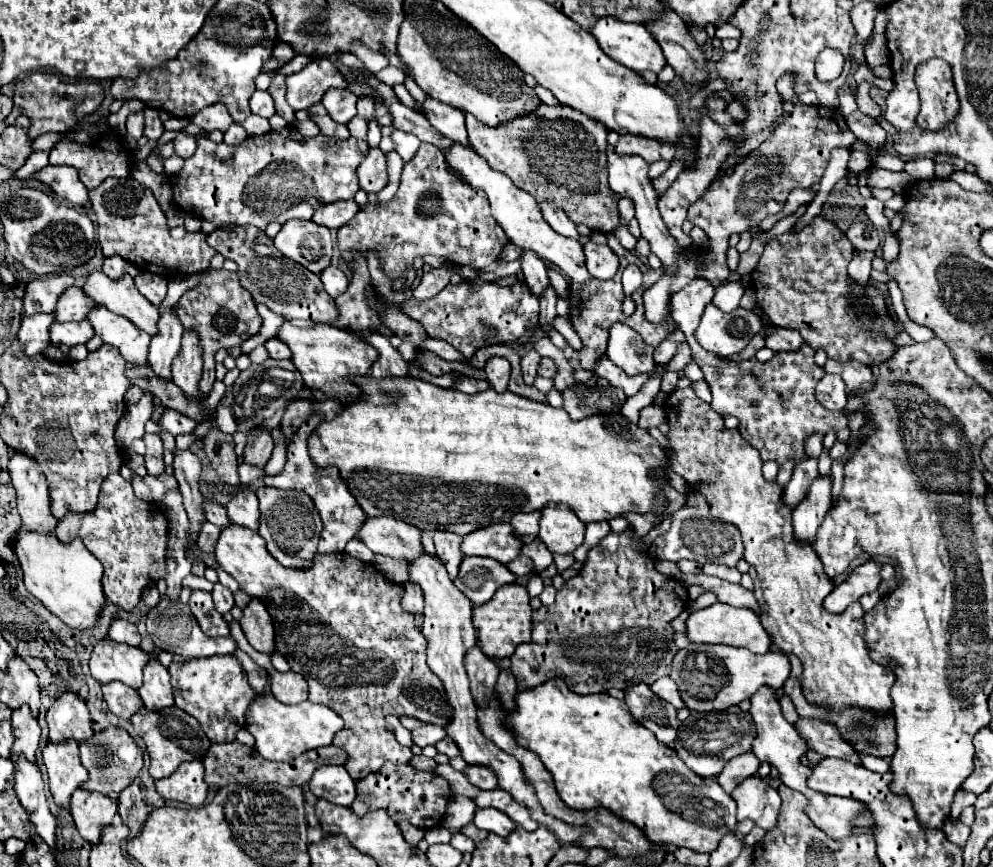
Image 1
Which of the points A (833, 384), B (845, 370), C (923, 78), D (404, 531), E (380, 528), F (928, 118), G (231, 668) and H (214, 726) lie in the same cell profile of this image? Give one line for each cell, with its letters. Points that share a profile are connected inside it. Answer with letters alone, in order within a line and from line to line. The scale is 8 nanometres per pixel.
A
B
C F
D E
G H

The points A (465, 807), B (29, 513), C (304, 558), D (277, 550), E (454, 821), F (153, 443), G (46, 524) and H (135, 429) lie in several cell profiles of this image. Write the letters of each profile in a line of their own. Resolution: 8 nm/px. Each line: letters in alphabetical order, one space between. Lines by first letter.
A E
B G
C D
F
H

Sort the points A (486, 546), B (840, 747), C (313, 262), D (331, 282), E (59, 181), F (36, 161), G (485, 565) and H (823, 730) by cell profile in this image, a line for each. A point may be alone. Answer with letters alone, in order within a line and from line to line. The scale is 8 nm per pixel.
A
B H
C
D
E
F
G

